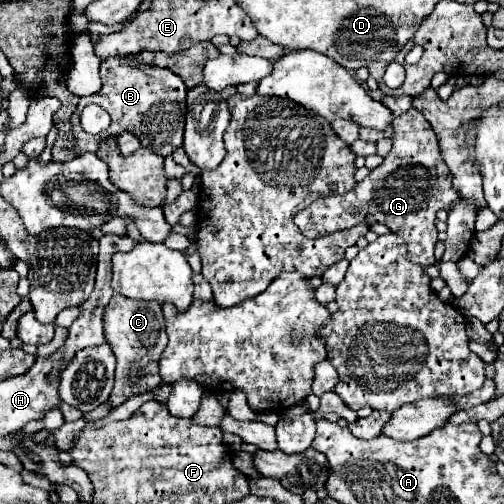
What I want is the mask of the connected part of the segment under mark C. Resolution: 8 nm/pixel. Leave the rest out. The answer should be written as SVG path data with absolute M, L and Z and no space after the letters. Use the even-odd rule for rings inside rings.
M116 293L108 305L108 311L104 313L104 335L118 359L116 383L108 399L110 409L120 407L134 395L154 391L164 383L158 373L158 361L168 343L168 335L164 327L162 307L158 301L132 301Z

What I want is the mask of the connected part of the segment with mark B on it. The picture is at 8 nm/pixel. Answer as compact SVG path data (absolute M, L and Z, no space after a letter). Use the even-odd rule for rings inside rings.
M130 57L106 59L100 65L100 75L102 75L102 91L90 97L82 97L78 103L78 111L70 119L72 131L76 135L76 153L88 153L88 151L94 153L98 151L102 139L110 135L120 135L124 131L134 133L142 141L142 147L148 149L152 147L152 151L156 151L162 157L172 155L174 149L182 145L188 87L178 75L160 67L144 67ZM90 103L104 107L104 111L108 111L112 117L112 127L108 127L108 131L102 135L90 135L80 127L80 111Z

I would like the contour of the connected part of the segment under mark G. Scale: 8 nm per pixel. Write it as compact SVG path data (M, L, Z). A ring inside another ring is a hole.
M416 109L406 111L392 123L392 151L380 167L356 185L346 195L316 199L310 207L296 215L296 225L304 237L316 239L334 231L350 229L358 223L384 223L392 233L404 237L408 243L408 255L412 263L434 265L434 245L438 231L434 227L436 211L450 209L460 195L452 185L452 173L444 159L440 159L440 147L436 133L424 115Z

